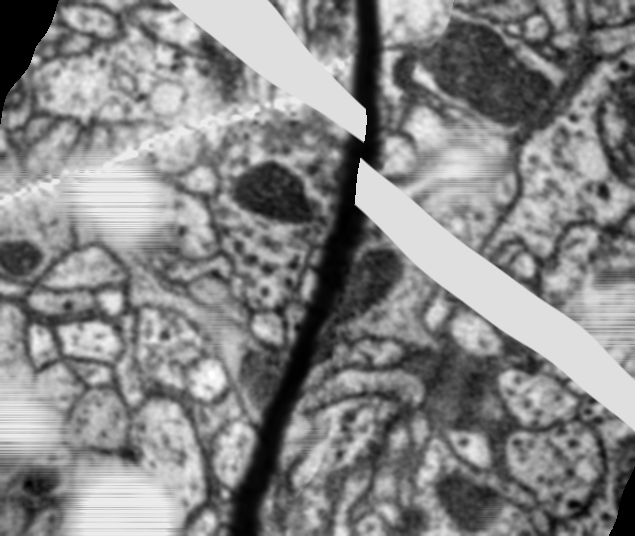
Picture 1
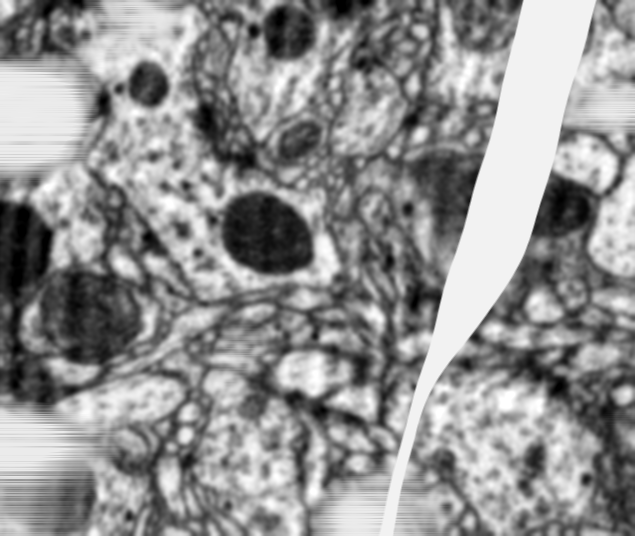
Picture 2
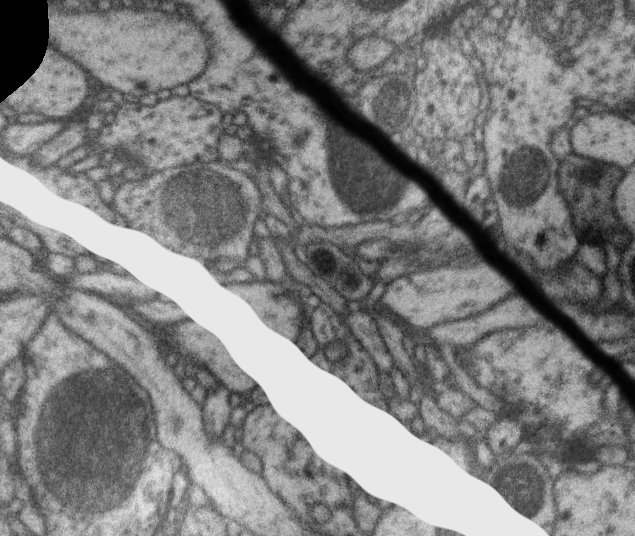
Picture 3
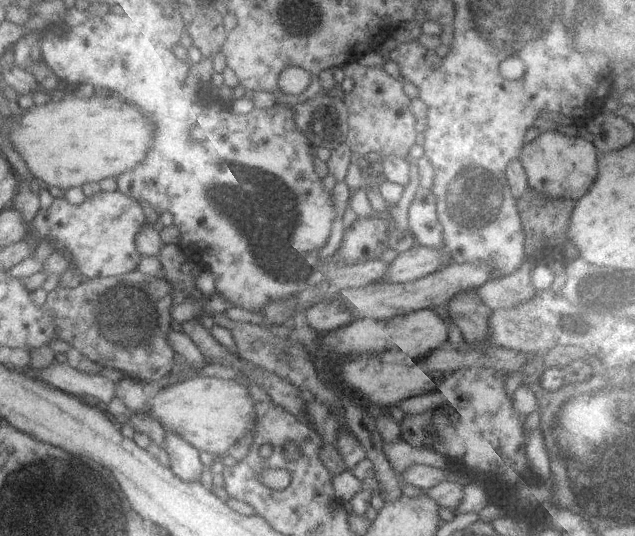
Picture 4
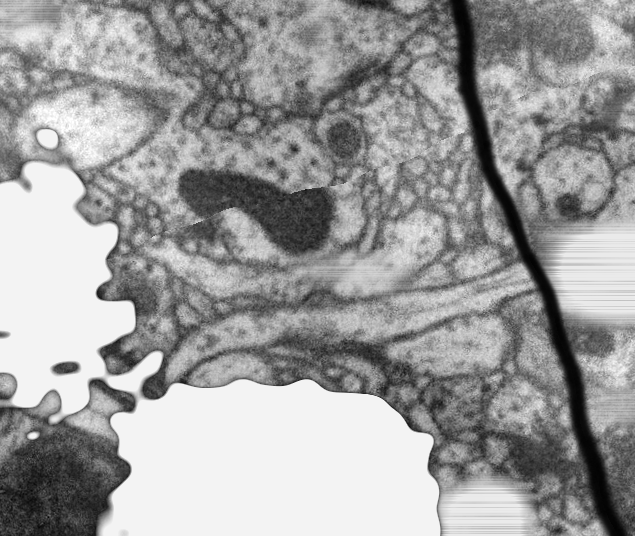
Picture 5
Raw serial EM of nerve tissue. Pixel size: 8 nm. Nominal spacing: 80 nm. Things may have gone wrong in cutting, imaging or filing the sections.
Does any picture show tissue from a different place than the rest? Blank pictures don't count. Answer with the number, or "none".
1

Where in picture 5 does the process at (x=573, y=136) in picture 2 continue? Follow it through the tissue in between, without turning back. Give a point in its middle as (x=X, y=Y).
(x=576, y=181)

